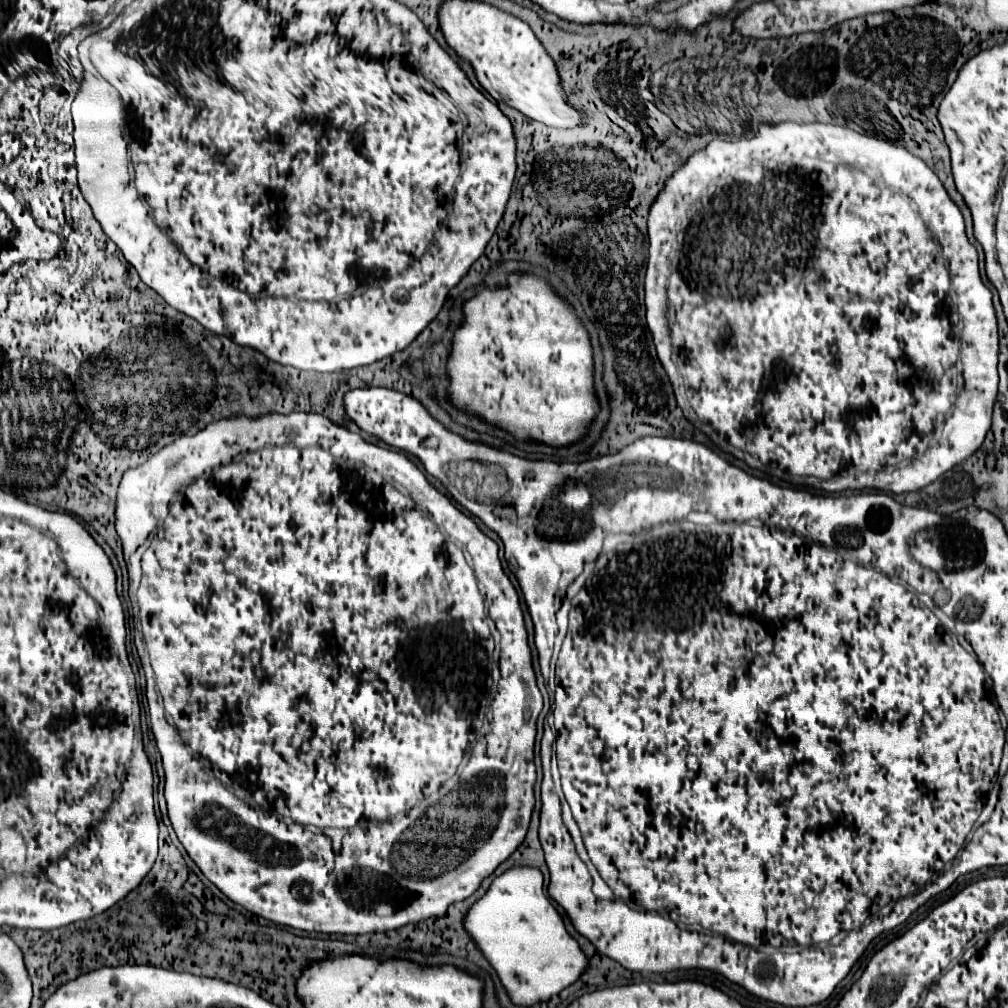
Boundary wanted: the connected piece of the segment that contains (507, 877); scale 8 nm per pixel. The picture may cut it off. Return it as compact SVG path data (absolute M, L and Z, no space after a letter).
M512 867L496 877L482 899L478 899L464 919L466 931L474 937L476 945L488 957L492 967L498 971L502 985L518 1005L534 1005L540 999L550 999L564 987L574 983L580 973L588 967L588 961L576 943L576 939L564 929L564 921L556 907L548 901L542 889L542 873L534 867Z

